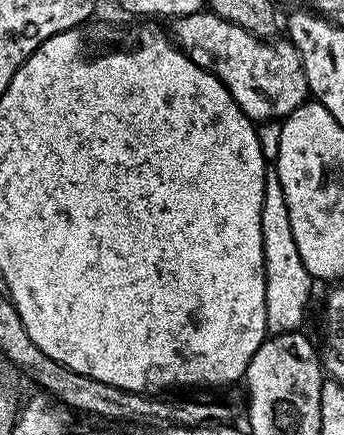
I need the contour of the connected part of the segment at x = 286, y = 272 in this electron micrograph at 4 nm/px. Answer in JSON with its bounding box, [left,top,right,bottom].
[260,167,308,333]

